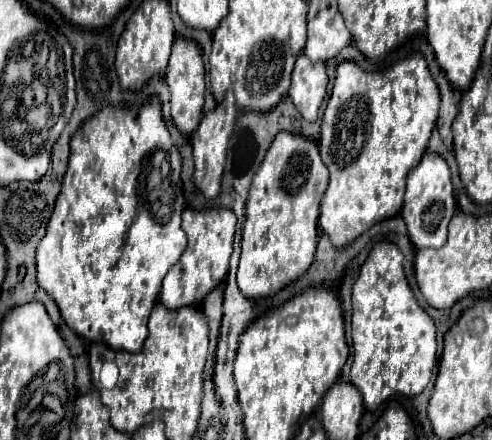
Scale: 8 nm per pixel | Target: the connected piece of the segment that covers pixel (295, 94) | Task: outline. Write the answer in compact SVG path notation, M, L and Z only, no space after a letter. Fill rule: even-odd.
M299 55L295 69L291 73L289 99L295 103L297 111L305 121L315 121L319 105L325 97L327 73L323 63L311 63L307 55Z

